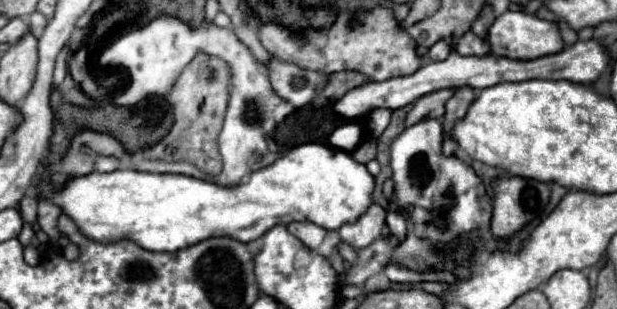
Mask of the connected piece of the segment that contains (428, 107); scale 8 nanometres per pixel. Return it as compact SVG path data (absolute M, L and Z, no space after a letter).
M444 88L444 90L438 90L438 92L426 94L410 110L410 114L406 118L406 124L412 126L412 124L416 124L424 118L442 118L444 112L446 112L446 102L452 98L454 92L456 92L454 88Z

